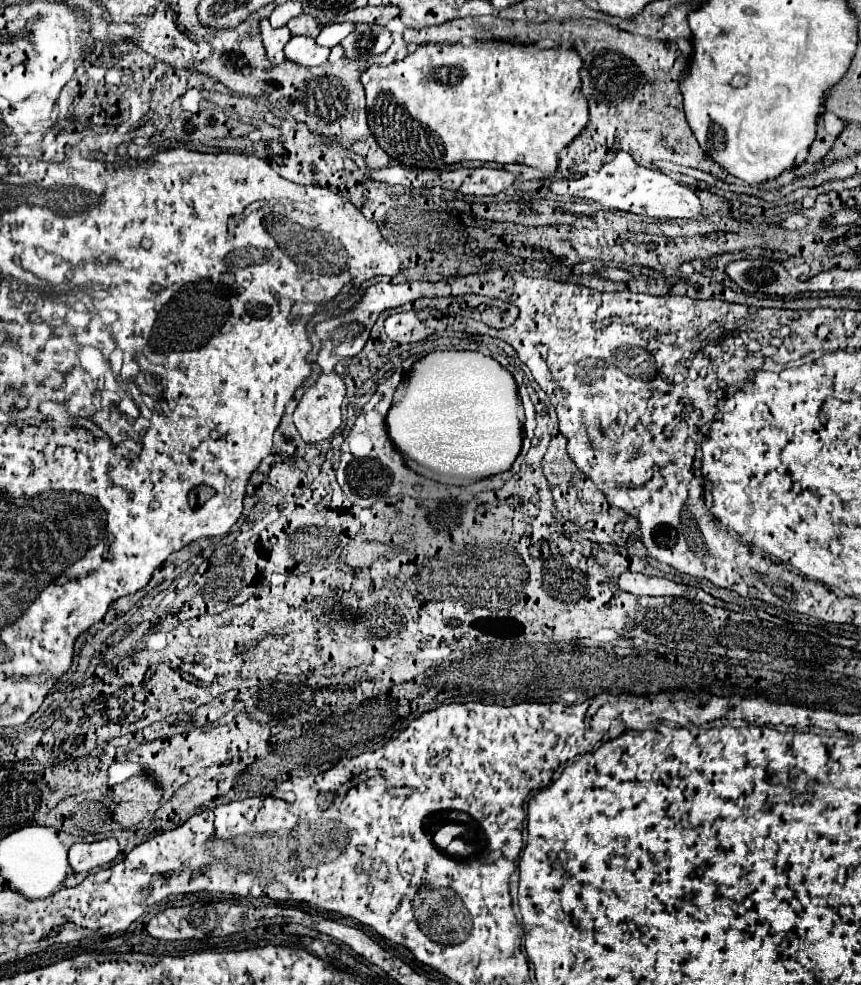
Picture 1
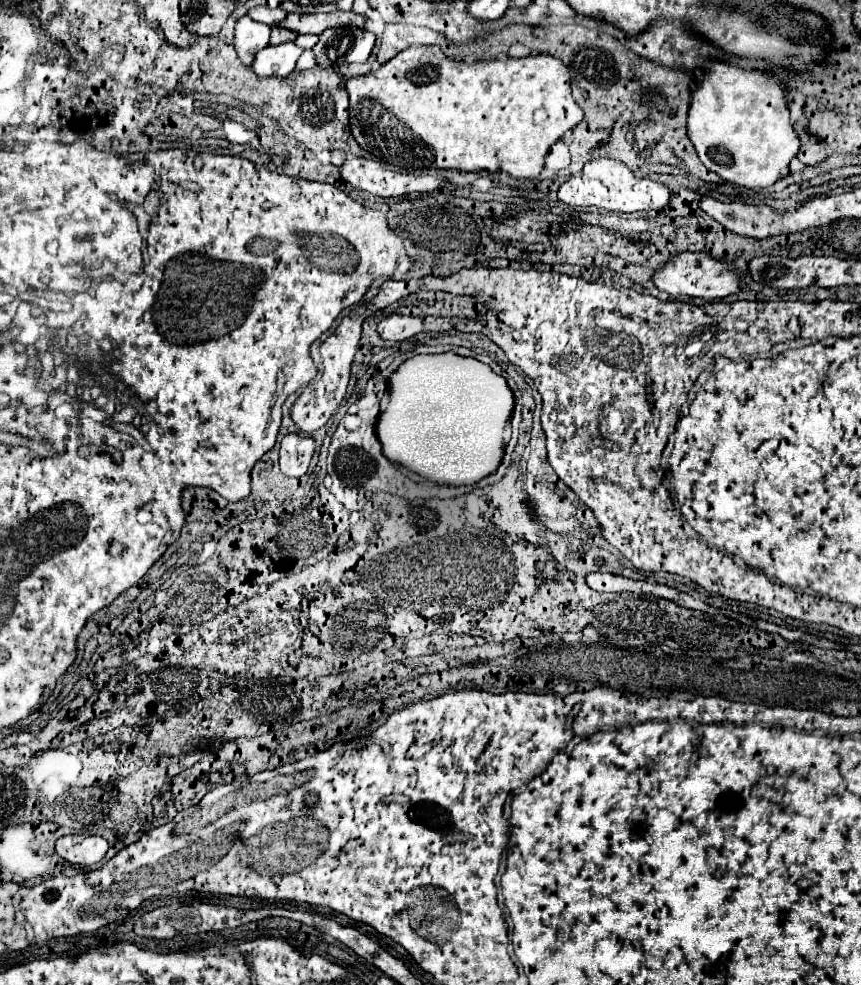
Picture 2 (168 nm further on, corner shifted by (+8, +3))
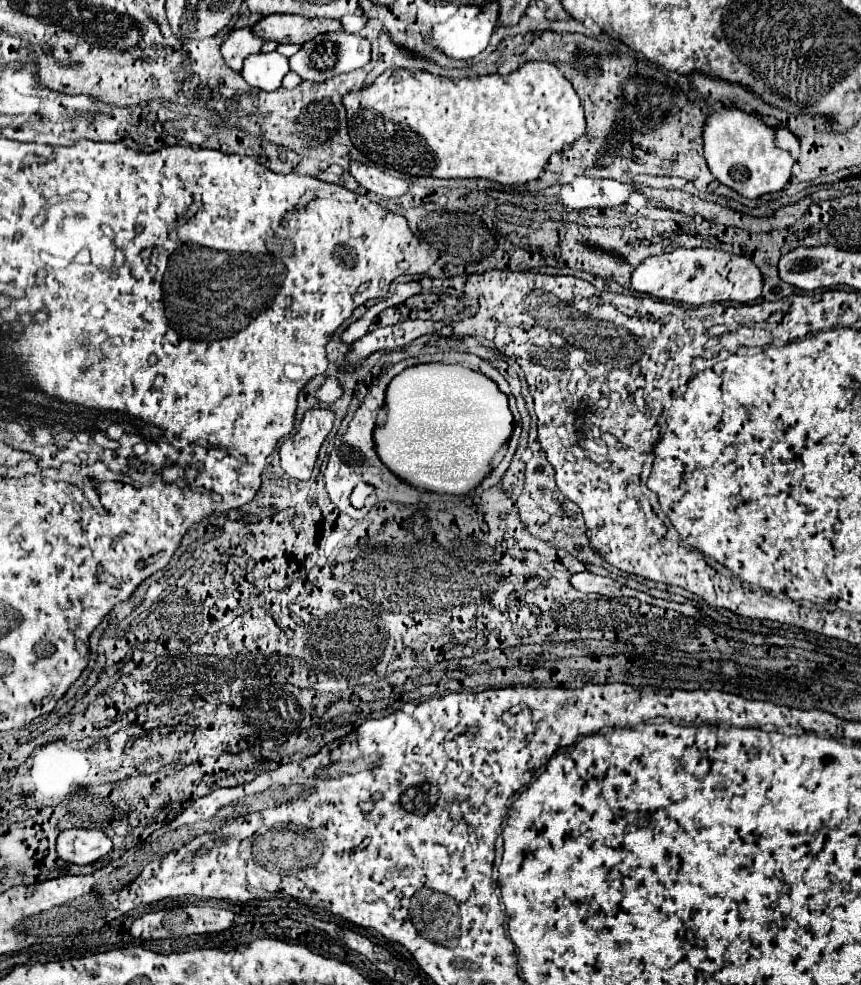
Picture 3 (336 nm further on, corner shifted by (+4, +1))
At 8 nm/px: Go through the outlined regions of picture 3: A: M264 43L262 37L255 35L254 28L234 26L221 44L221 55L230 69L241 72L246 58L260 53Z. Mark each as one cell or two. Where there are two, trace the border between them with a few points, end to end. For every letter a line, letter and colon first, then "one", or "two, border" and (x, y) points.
A: one

